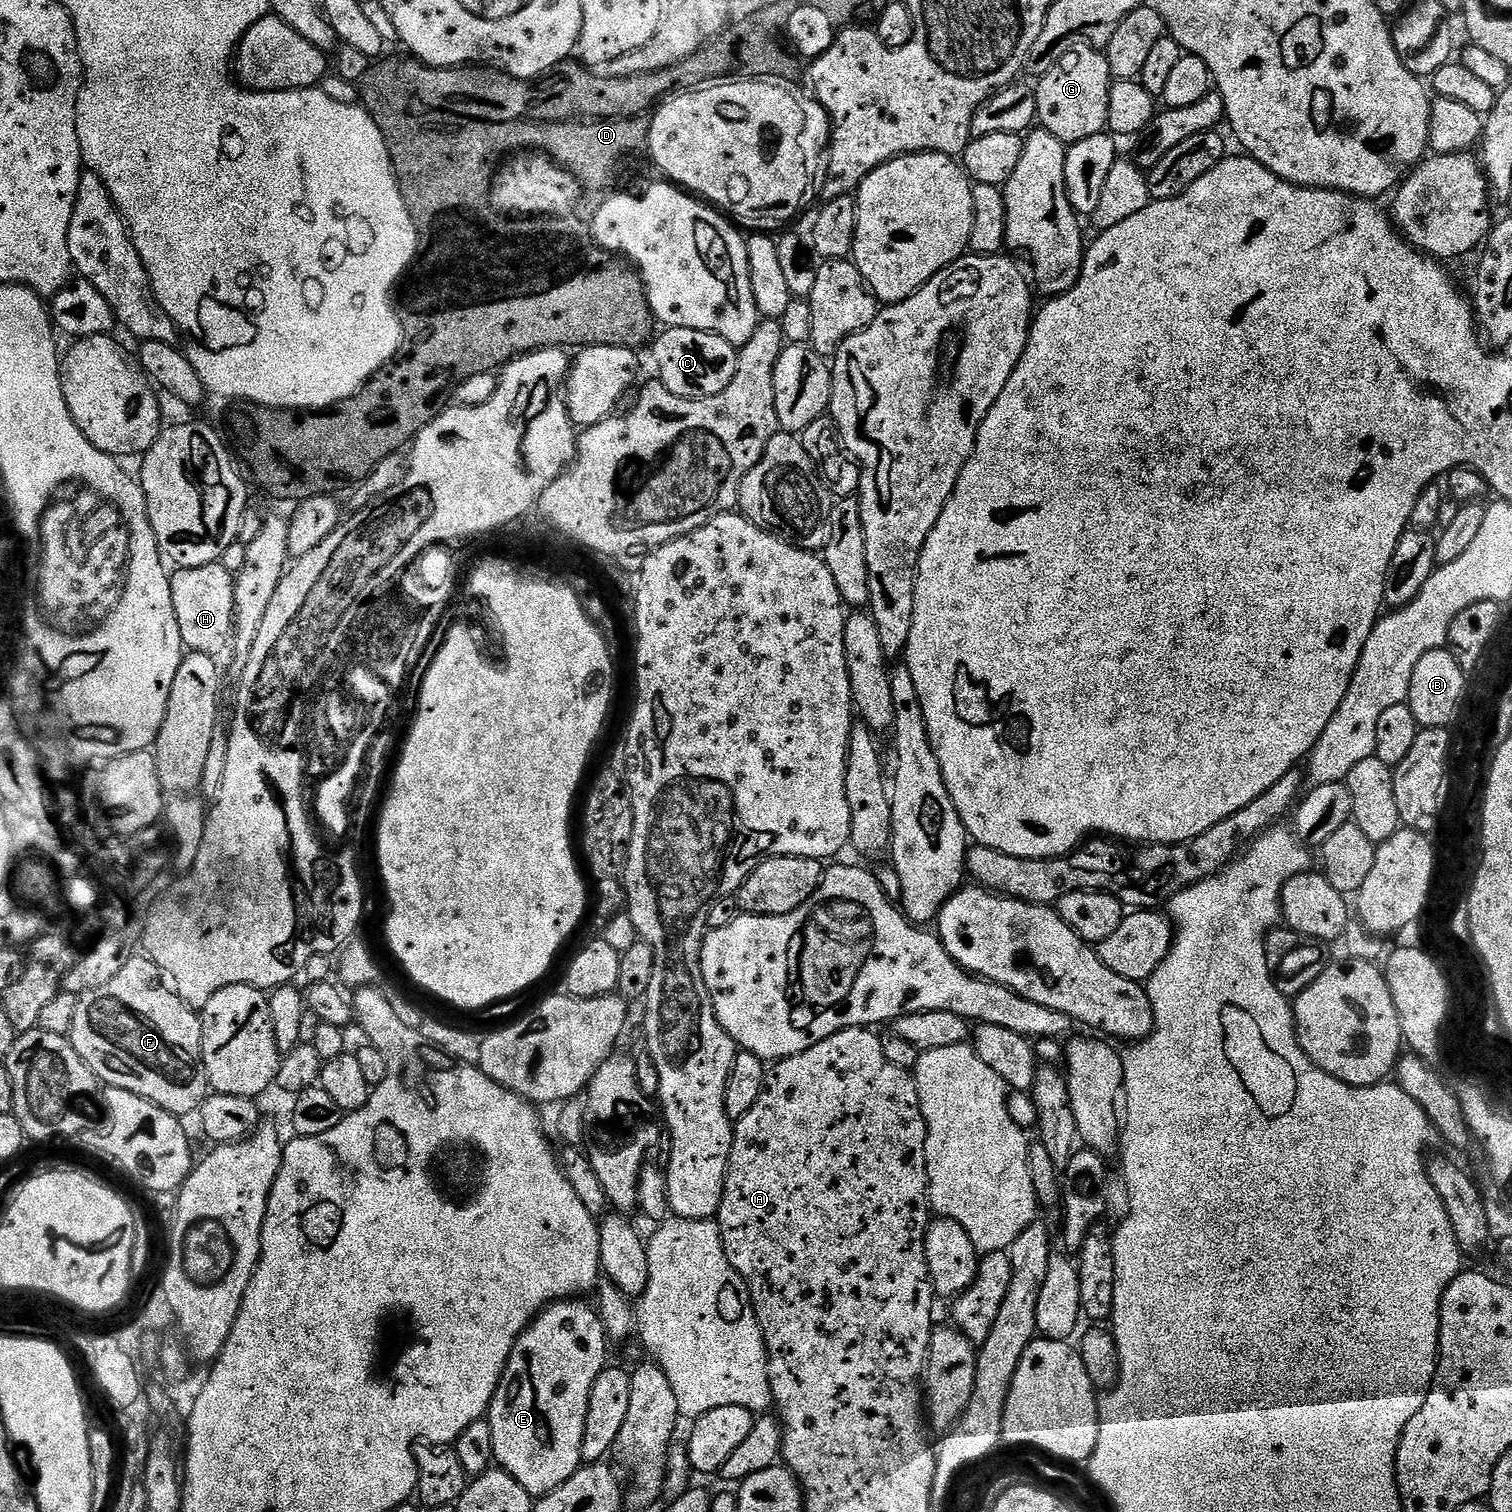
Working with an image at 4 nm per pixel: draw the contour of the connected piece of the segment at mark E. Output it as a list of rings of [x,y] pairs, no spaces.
[[[573,1298],[549,1304],[529,1323],[528,1329],[520,1333],[512,1347],[506,1370],[496,1387],[492,1405],[488,1407],[486,1419],[493,1439],[493,1461],[533,1498],[549,1496],[582,1466],[582,1442],[590,1390],[594,1390],[594,1378],[598,1378],[609,1363],[610,1341],[600,1314],[591,1303],[584,1303],[588,1302]]]

